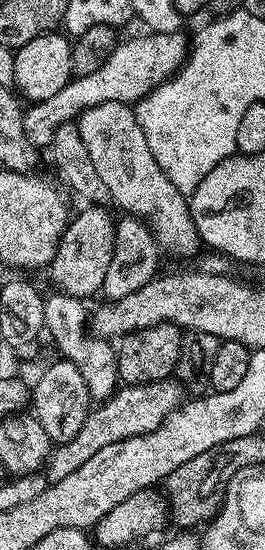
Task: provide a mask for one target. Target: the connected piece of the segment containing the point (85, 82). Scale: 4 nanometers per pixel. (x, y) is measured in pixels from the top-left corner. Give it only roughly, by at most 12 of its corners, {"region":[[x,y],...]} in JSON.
{"region":[[185,33],[118,42],[93,73],[74,76],[23,113],[48,148],[87,108],[136,104],[184,66]]}

